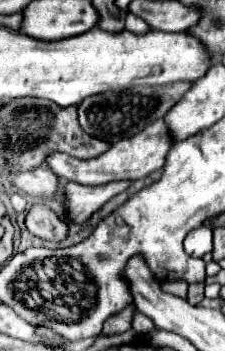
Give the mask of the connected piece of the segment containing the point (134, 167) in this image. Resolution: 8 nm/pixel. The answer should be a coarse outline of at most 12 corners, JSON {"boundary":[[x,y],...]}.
{"boundary":[[149,123],[95,159],[51,153],[45,163],[81,185],[135,181],[165,165],[167,123]]}

